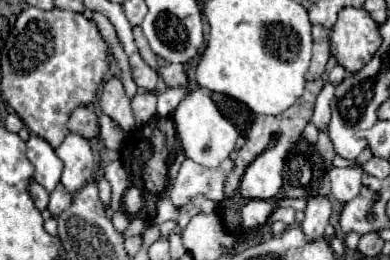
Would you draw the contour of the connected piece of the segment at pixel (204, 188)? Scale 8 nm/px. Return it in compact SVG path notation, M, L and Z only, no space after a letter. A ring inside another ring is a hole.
M192 159L182 161L180 173L170 191L170 201L174 203L174 207L186 205L196 195L206 195L212 201L222 201L224 199L224 181L226 181L228 173L232 171L232 165L234 163L230 159L226 159L218 167L208 169L208 167L194 163Z

